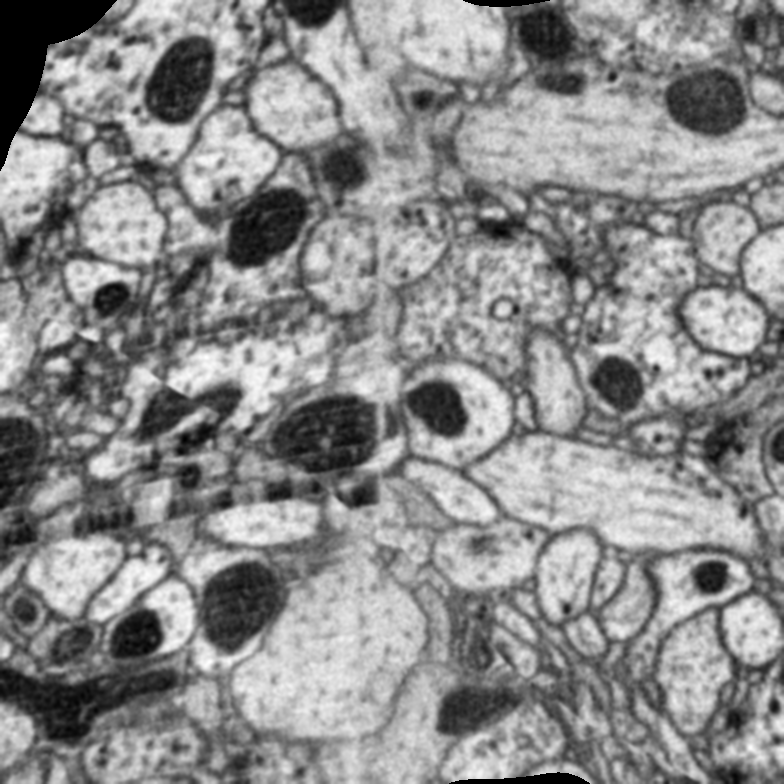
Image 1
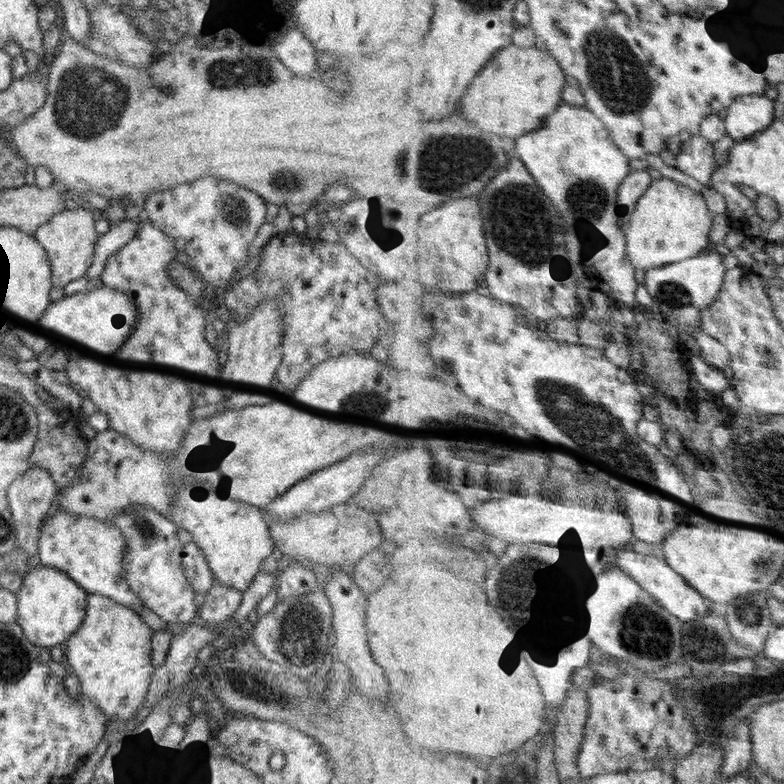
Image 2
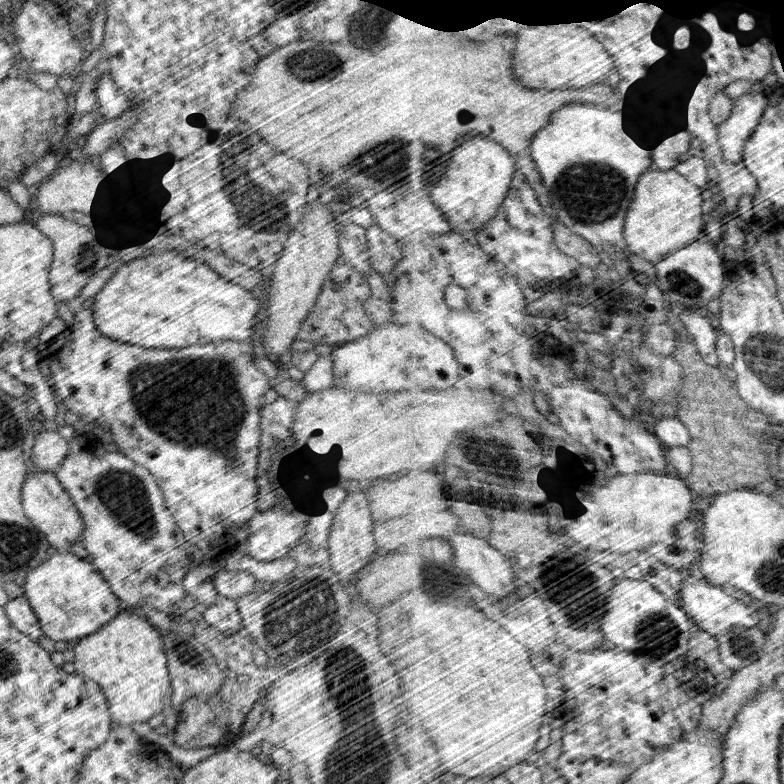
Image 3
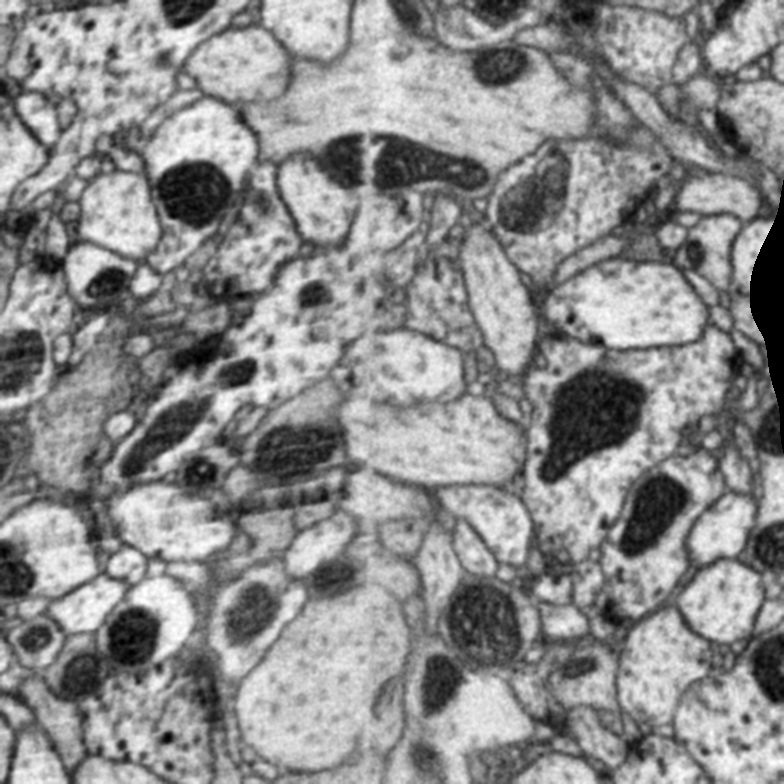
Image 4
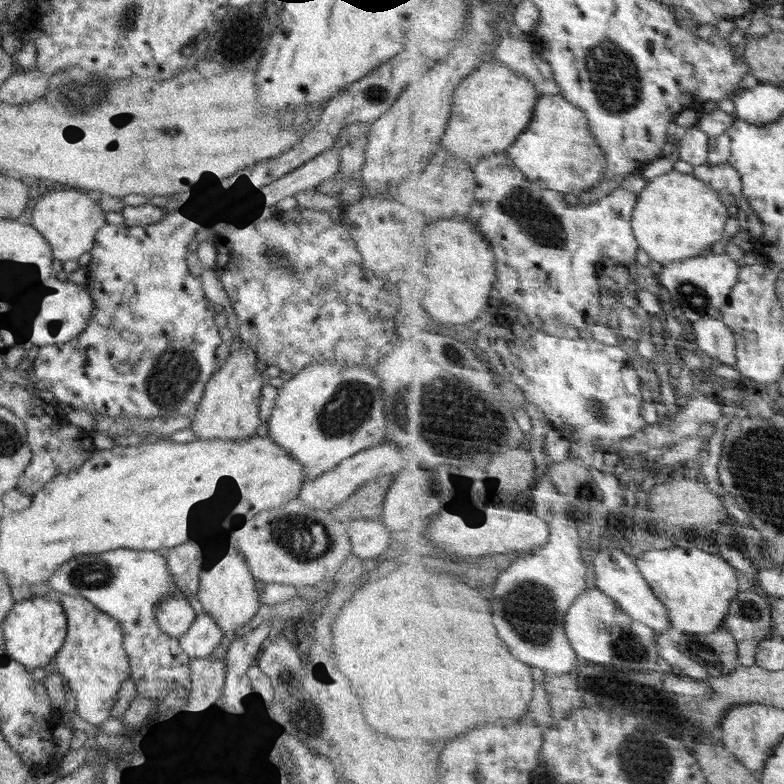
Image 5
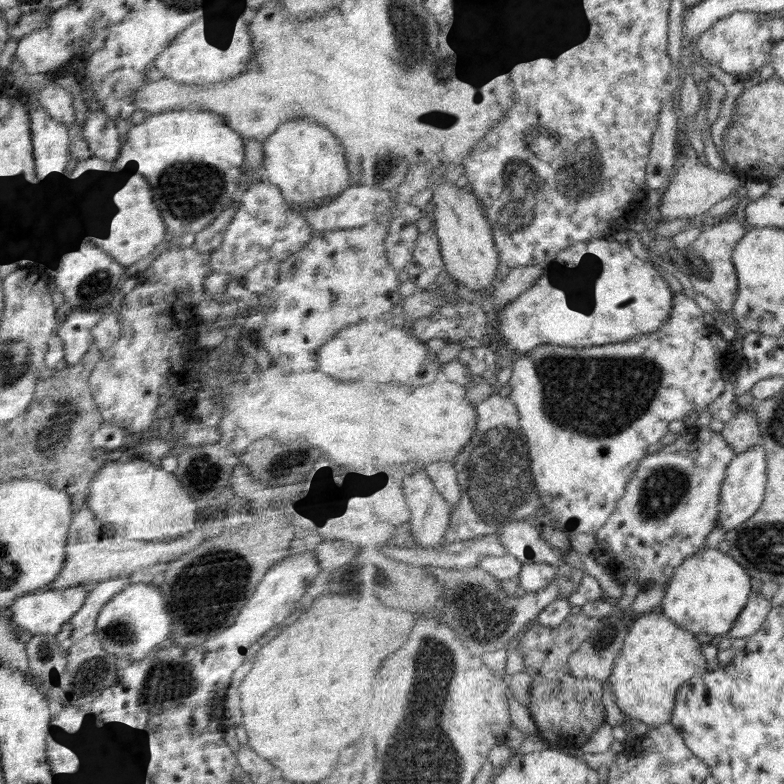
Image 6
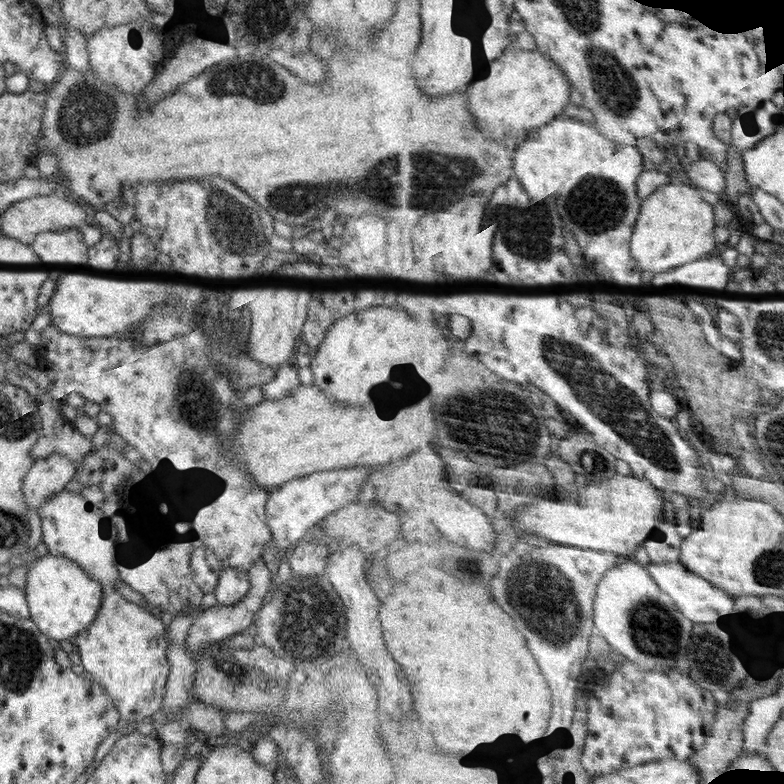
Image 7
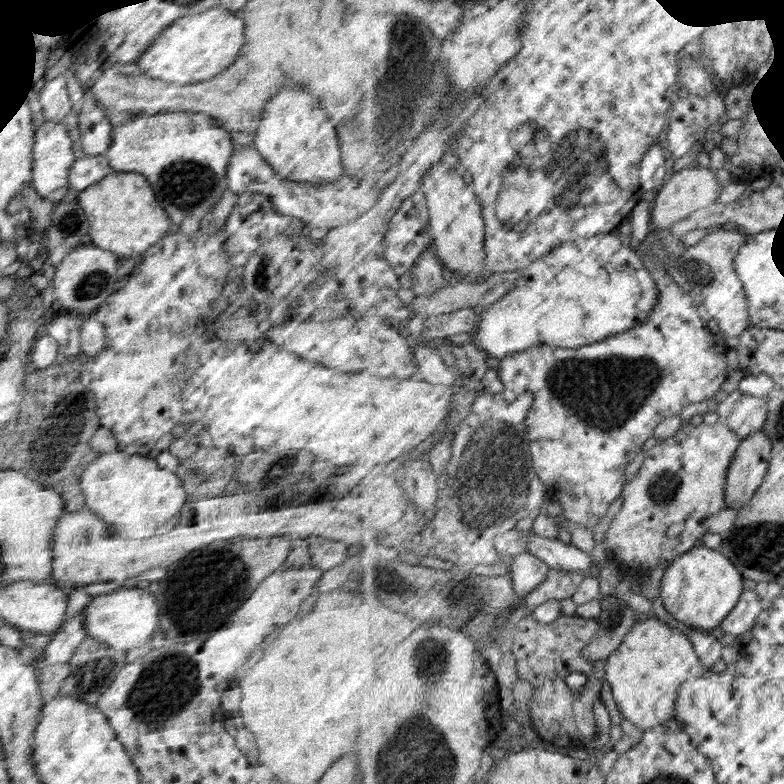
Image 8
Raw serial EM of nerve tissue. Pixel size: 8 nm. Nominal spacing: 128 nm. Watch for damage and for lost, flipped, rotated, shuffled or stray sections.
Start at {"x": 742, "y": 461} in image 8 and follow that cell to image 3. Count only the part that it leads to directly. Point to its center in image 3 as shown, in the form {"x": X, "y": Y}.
{"x": 50, "y": 508}

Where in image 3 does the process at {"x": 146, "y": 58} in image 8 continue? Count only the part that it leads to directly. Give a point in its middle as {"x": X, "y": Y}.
{"x": 563, "y": 56}

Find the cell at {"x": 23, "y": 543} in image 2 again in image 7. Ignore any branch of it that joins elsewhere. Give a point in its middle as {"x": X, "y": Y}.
{"x": 47, "y": 477}

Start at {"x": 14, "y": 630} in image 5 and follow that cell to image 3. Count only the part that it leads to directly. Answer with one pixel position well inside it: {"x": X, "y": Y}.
{"x": 71, "y": 600}

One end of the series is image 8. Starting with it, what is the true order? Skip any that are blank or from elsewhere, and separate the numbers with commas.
8, 6, 3, 4, 7, 2, 1, 5

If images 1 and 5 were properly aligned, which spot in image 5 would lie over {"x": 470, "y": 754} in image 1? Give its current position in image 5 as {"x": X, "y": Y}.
{"x": 302, "y": 762}

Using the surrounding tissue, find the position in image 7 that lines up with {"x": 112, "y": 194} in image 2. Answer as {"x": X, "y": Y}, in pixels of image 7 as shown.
{"x": 105, "y": 204}

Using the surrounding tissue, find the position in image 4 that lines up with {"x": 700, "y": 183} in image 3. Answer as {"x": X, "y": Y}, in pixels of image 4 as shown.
{"x": 83, "y": 183}

